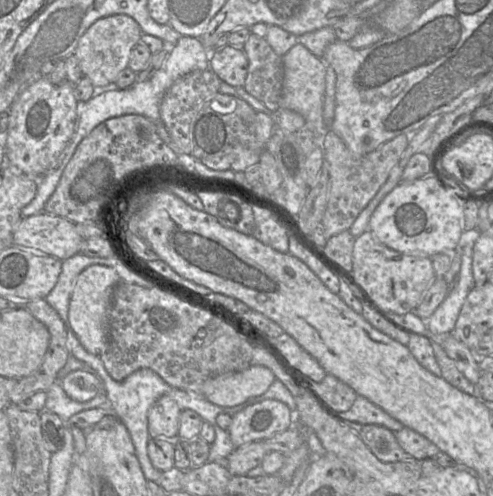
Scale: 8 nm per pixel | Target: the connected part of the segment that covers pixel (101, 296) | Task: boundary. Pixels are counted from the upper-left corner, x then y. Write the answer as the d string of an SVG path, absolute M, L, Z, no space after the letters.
M91 265L78 276L70 298L68 318L71 328L82 346L96 356L105 351L112 292L119 282L120 278L113 268Z

